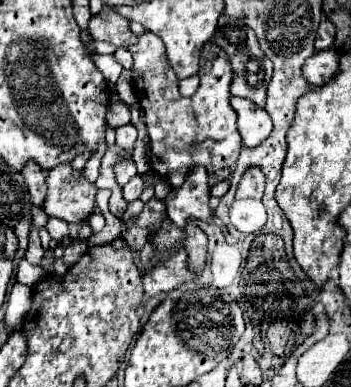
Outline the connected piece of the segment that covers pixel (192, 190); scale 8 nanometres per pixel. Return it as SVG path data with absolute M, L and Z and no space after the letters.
M197 165L187 173L179 189L171 189L165 197L169 219L177 227L185 227L187 219L207 219L213 211L209 209L209 183L207 169Z

